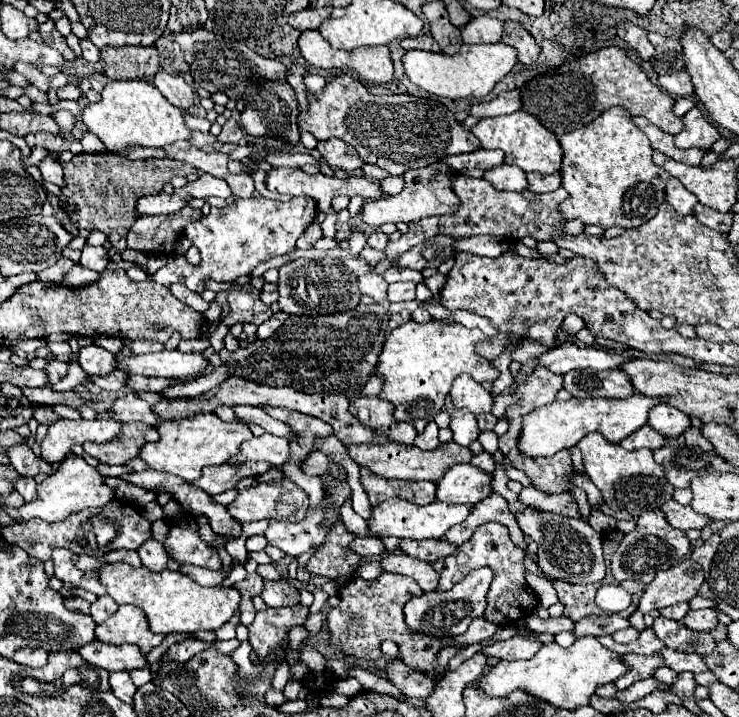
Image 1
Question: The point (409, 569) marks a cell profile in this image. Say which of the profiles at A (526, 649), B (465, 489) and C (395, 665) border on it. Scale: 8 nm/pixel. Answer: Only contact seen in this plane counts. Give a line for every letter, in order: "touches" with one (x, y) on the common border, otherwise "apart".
A: apart
B: apart
C: apart

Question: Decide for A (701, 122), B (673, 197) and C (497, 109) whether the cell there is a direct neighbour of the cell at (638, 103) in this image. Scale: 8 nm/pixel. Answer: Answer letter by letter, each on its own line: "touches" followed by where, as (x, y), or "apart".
A: touches (680, 128)
B: apart
C: touches (519, 99)

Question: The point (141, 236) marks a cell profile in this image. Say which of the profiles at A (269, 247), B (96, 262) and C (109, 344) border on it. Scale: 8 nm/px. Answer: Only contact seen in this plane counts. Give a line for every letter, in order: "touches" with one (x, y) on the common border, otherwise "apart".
A: touches (189, 223)
B: apart
C: apart

